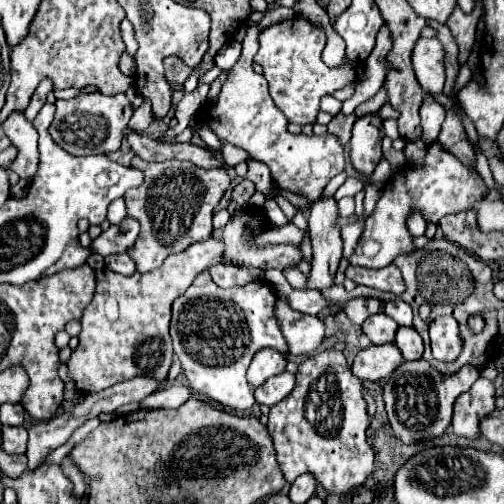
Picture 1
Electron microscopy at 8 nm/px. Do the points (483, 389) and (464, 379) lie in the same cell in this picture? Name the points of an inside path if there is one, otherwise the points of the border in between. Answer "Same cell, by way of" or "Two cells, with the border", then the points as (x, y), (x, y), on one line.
Two cells, with the border (450, 427), (456, 399), (466, 391), (469, 391), (472, 385), (481, 377)

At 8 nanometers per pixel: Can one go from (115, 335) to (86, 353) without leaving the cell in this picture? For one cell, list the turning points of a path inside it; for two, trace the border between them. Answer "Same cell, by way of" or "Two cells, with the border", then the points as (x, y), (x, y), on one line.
Same cell, by way of (101, 341)

